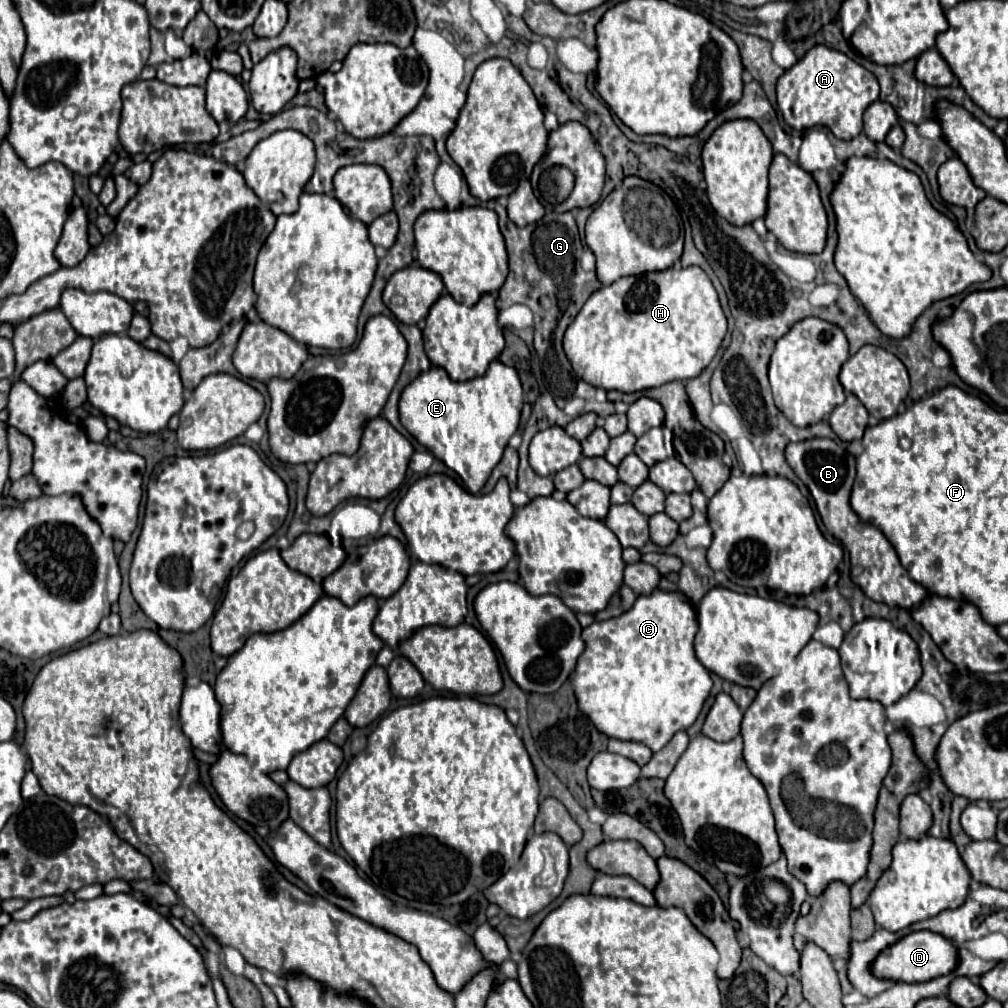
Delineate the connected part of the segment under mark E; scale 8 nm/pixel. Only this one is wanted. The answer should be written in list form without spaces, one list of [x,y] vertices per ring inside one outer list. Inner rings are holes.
[[[492,361],[484,377],[476,377],[476,379],[470,379],[464,383],[452,381],[448,377],[448,373],[440,367],[430,367],[426,373],[418,375],[402,391],[400,421],[406,427],[406,431],[418,439],[418,443],[422,443],[434,457],[438,457],[452,471],[456,471],[462,477],[464,485],[472,493],[478,493],[484,487],[484,483],[488,481],[492,469],[502,459],[502,453],[504,453],[504,447],[508,445],[508,439],[518,429],[522,403],[524,403],[524,393],[522,393],[522,385],[520,385],[516,369],[506,367],[500,361]]]

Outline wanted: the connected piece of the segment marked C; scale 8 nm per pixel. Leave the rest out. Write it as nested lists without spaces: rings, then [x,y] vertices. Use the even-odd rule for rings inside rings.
[[[654,589],[654,593],[648,597],[648,595],[642,595],[636,599],[634,607],[626,613],[622,613],[620,617],[614,617],[614,619],[608,619],[608,621],[600,621],[600,623],[592,623],[590,627],[586,627],[582,631],[582,639],[586,643],[586,649],[584,653],[578,657],[576,668],[572,673],[570,680],[576,697],[578,707],[580,711],[584,711],[584,715],[588,715],[588,719],[592,719],[594,727],[604,733],[606,737],[612,737],[612,739],[620,739],[620,741],[638,741],[638,743],[644,743],[646,747],[650,747],[652,751],[660,751],[676,731],[684,731],[688,729],[690,725],[694,725],[694,721],[698,719],[700,711],[702,711],[702,705],[706,701],[706,697],[710,695],[710,689],[712,689],[712,679],[710,679],[710,673],[708,669],[696,659],[694,655],[694,635],[698,631],[698,619],[696,619],[696,609],[692,607],[692,603],[688,601],[688,597],[682,593],[682,591],[662,591],[662,589]]]

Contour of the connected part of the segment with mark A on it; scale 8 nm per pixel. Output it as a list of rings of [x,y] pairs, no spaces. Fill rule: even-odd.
[[[816,45],[778,79],[776,93],[778,109],[790,127],[802,131],[822,125],[838,139],[854,139],[862,131],[862,113],[878,99],[880,87],[870,71],[844,53]]]

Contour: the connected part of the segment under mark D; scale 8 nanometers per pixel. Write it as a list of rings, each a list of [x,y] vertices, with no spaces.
[[[914,931],[908,937],[900,939],[896,945],[882,951],[870,969],[880,979],[918,983],[940,975],[948,975],[952,973],[952,967],[956,967],[956,945],[950,939],[932,931]]]

